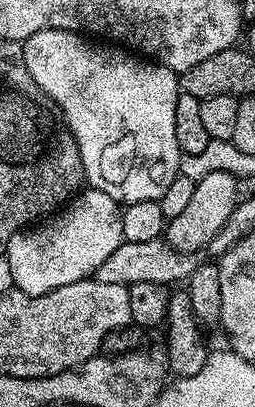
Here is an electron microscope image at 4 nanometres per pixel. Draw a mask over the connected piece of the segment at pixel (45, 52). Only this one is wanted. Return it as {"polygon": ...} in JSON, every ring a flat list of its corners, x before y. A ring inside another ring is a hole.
{"polygon":[[41,30,22,41,22,46,25,66,29,66,33,82,37,82,39,89,55,103,80,150,100,148,107,152,108,186,131,188,131,192,120,194,120,205,159,201,175,176,180,175,181,153,177,133,173,130,173,114,177,114,177,98,181,91,177,73,164,64,136,58,122,47,108,46,77,32]]}

